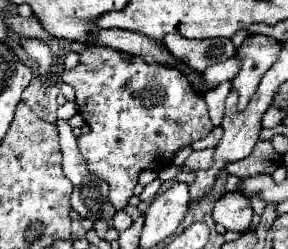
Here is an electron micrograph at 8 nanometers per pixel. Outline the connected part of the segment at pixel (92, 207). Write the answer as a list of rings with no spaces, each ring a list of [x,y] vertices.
[[[58,119],[56,127],[60,135],[62,169],[74,185],[74,193],[70,199],[72,209],[90,221],[112,219],[112,213],[116,213],[116,209],[108,203],[108,185],[104,185],[102,179],[96,179],[96,175],[92,175],[84,167],[84,159],[78,151],[72,125],[66,119]]]

